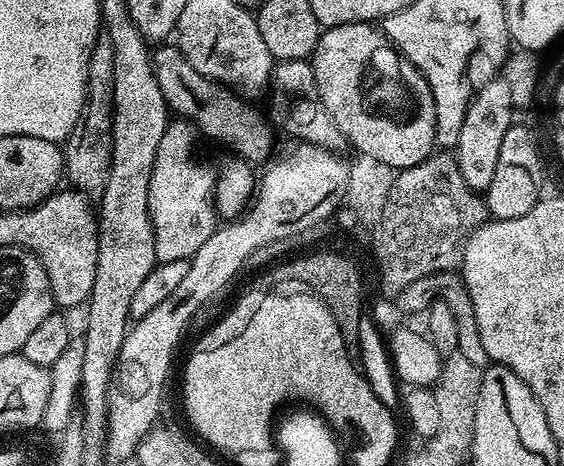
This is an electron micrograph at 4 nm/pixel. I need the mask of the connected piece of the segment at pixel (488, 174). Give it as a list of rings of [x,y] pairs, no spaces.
[[[502,79],[489,81],[482,89],[478,88],[467,107],[467,119],[463,119],[463,131],[459,131],[455,158],[463,182],[480,195],[489,190],[491,179],[495,179],[495,162],[499,160],[499,146],[503,143],[503,135],[507,135],[509,128],[514,125],[513,111],[511,90]]]

